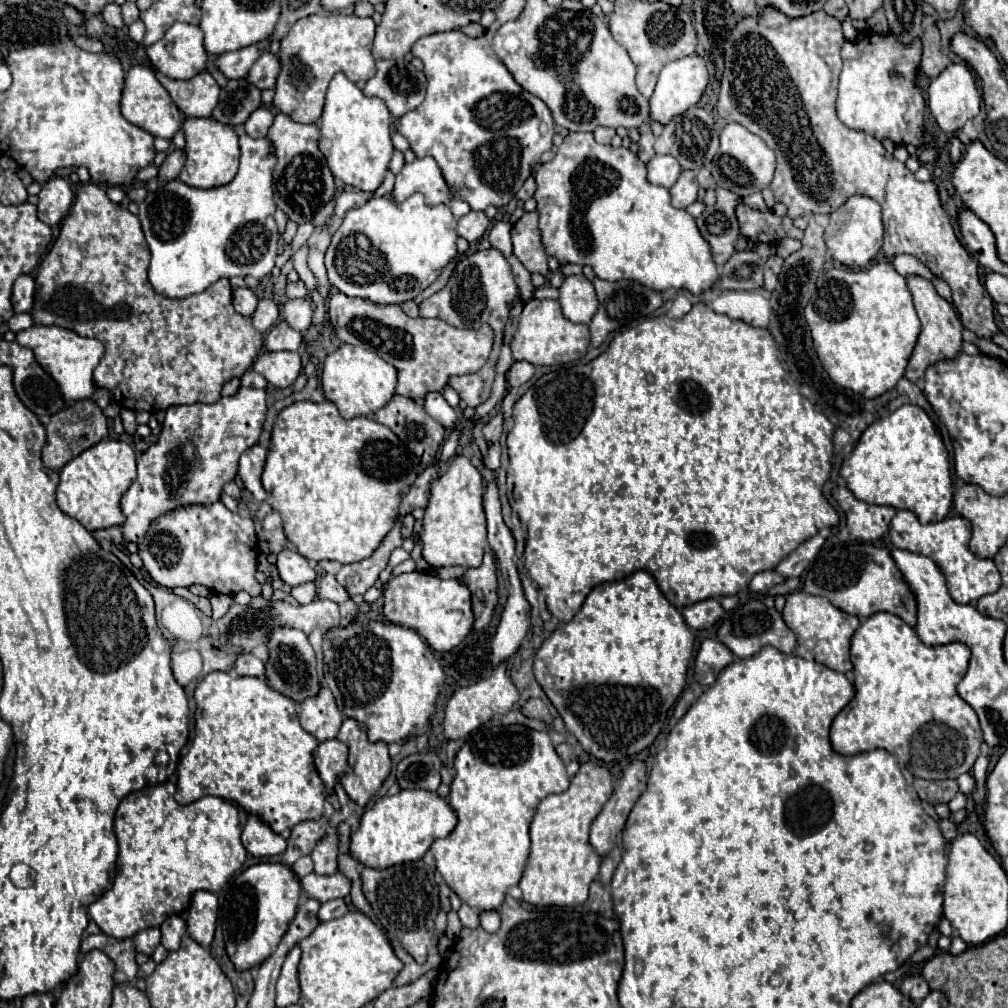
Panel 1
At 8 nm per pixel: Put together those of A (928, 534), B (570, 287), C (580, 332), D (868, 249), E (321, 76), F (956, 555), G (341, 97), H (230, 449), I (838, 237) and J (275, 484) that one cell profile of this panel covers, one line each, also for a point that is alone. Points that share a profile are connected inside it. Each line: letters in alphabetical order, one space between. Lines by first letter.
A F
B
C
D I
E
G
H
J

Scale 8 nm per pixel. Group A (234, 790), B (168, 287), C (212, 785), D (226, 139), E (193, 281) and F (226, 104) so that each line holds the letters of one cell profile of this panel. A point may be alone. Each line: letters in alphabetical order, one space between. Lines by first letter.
A C
B E
D
F

